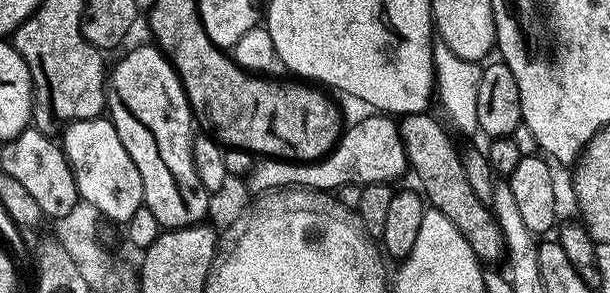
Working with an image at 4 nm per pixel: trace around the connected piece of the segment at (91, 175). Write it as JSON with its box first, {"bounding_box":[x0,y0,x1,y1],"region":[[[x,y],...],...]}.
{"bounding_box":[63,115,144,223],"region":[[[101,115],[94,119],[70,121],[63,126],[63,133],[64,157],[72,168],[80,200],[92,204],[101,218],[109,217],[117,223],[130,220],[134,211],[138,211],[138,207],[144,203],[142,175],[138,175],[134,159],[130,159],[126,147],[122,147],[122,139],[118,139],[118,131],[111,119]]]}

